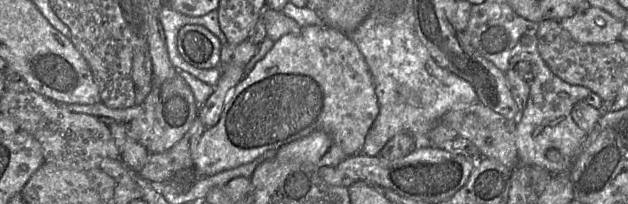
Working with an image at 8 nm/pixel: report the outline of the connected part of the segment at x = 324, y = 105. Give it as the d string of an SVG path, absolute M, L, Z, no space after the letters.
M325 24L305 26L302 27L299 34L286 34L274 42L271 50L265 57L258 61L254 68L244 75L235 86L232 95L223 107L219 121L216 125L204 130L193 152L193 160L198 171L203 176L208 176L237 167L241 164L249 163L268 150L279 149L281 146L299 140L315 131L324 131L329 134L334 143L338 145L347 156L351 156L362 152L366 135L378 114L379 104L372 75L355 42L348 34Z

